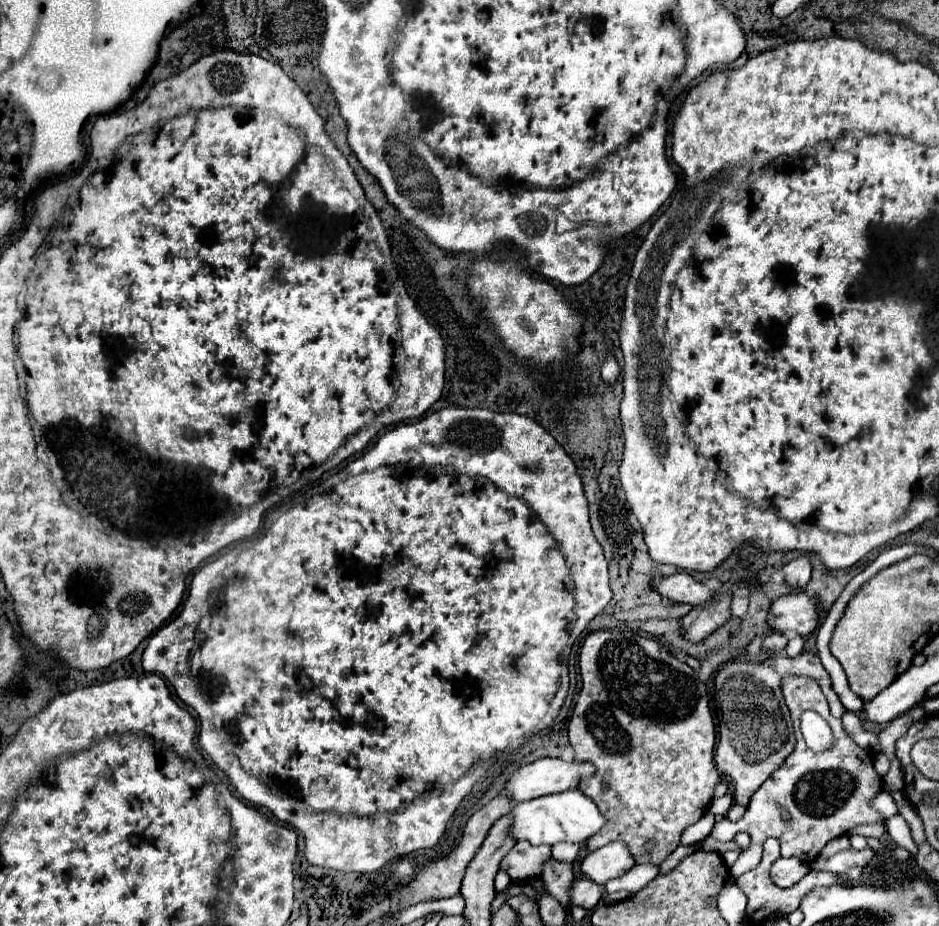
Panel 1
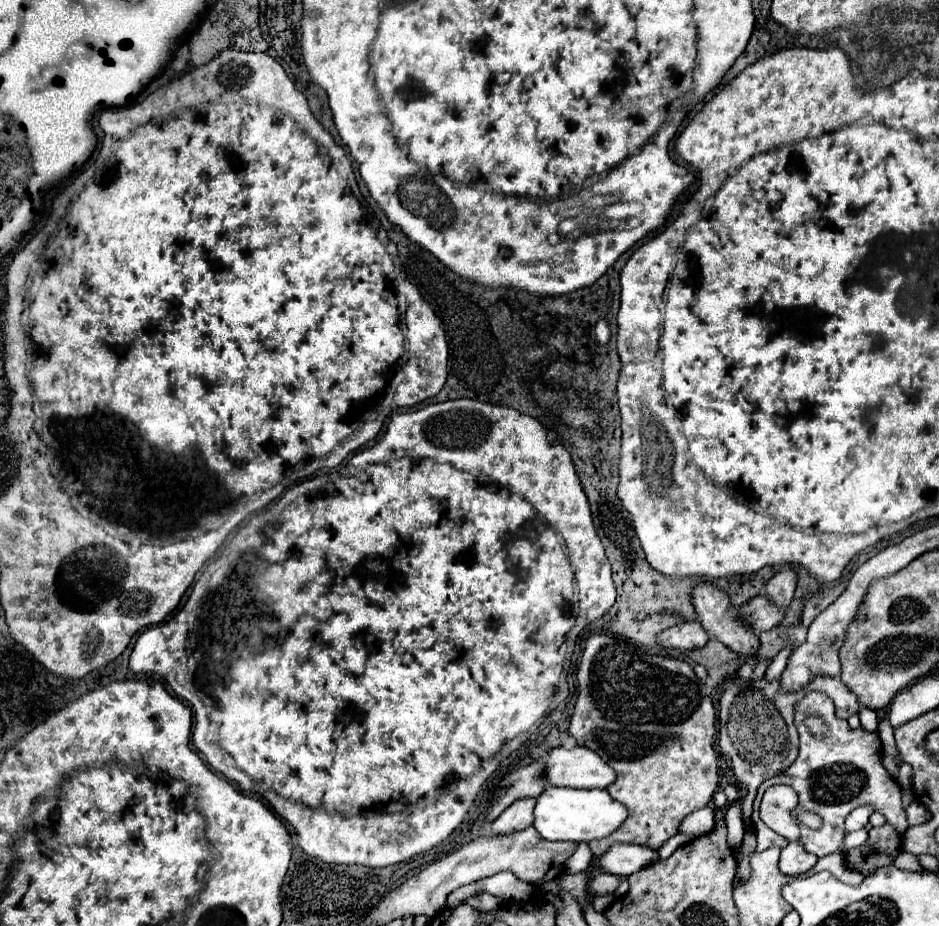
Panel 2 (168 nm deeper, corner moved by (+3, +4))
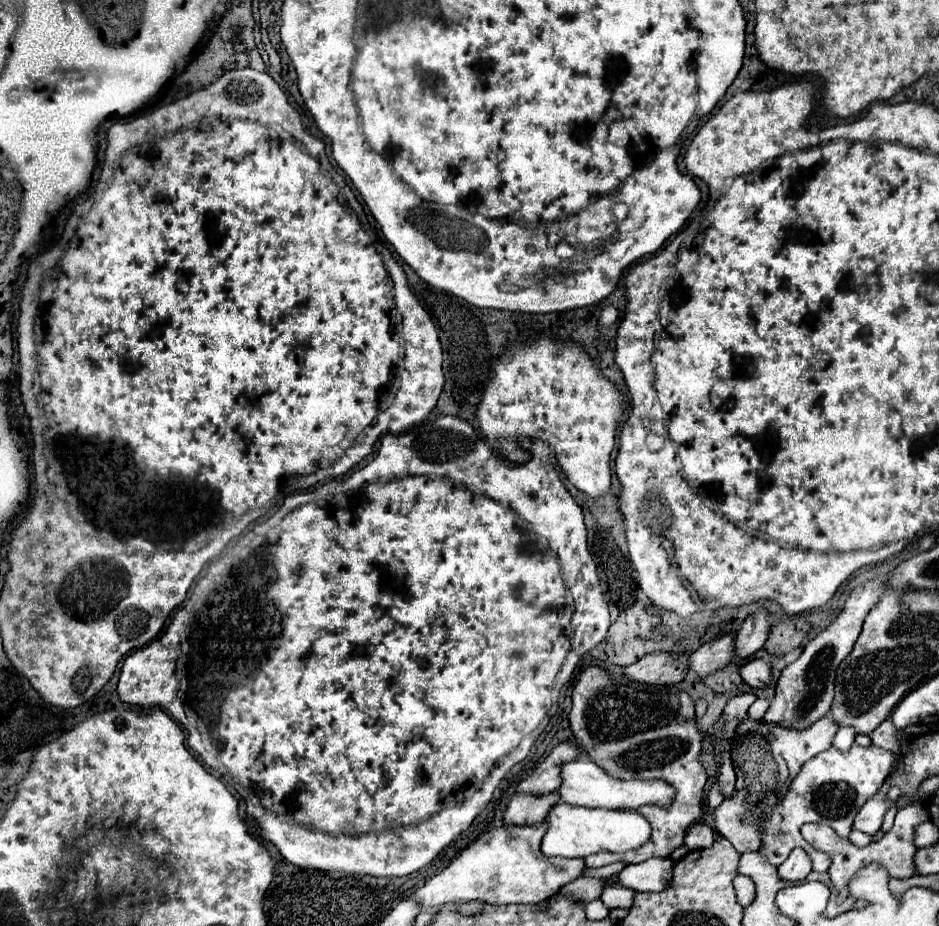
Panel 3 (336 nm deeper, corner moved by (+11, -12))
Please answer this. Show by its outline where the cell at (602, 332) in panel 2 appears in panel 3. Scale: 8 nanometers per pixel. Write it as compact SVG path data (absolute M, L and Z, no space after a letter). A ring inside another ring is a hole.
M606 306L604 310L602 310L602 316L600 316L600 326L612 326L616 320L618 320L618 308L616 306Z

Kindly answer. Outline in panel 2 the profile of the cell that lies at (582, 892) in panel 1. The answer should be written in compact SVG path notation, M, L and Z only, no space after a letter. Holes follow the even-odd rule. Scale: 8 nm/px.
M598 874L590 880L588 884L588 892L590 896L604 896L604 894L612 894L620 884L620 878L618 876L612 876L612 874Z

